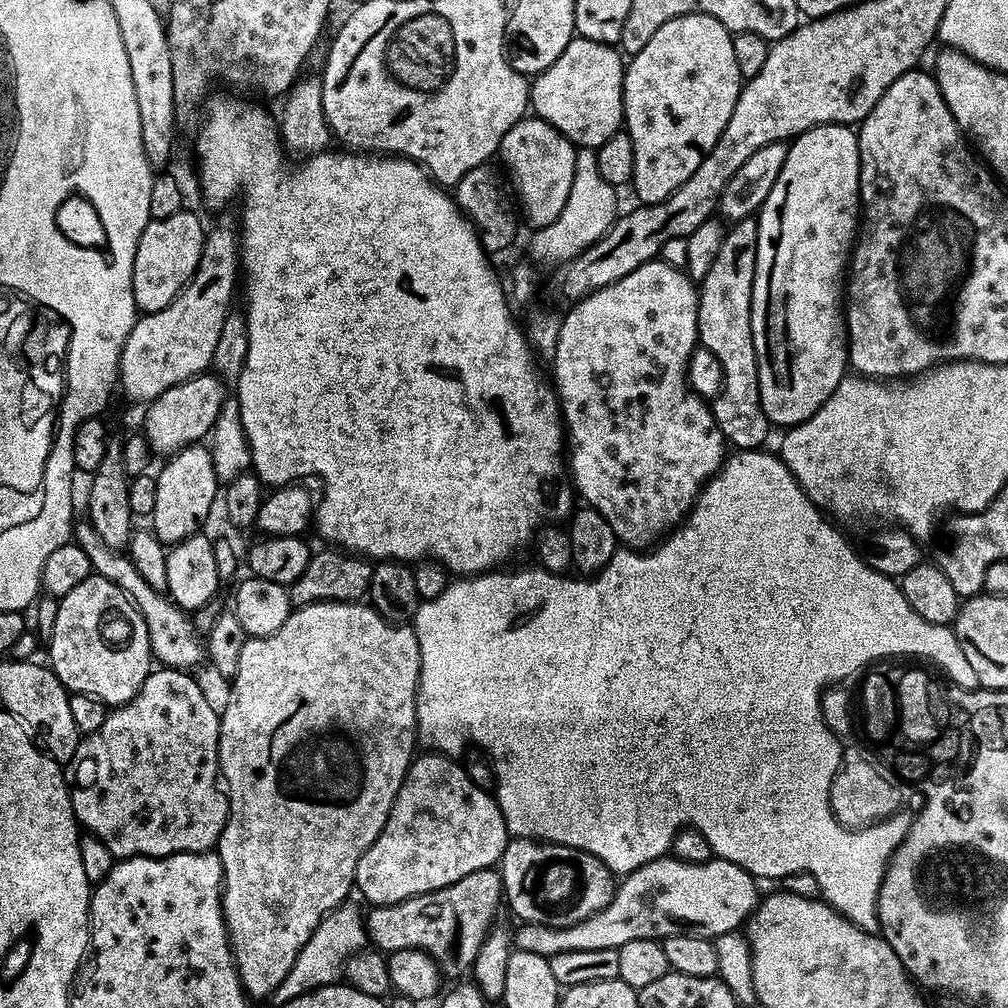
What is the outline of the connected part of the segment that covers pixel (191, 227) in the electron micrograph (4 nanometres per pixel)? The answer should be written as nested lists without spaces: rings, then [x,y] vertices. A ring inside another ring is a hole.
[[[189,210],[170,214],[170,218],[151,219],[138,238],[132,271],[134,302],[141,313],[157,312],[170,306],[173,298],[180,293],[200,267],[206,227]]]

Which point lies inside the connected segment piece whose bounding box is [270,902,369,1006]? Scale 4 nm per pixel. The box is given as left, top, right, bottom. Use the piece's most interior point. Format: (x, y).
(343, 932)

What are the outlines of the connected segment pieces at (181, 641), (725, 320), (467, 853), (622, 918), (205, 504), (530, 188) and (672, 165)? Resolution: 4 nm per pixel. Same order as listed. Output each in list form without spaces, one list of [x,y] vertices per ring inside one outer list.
[[[87,522],[75,525],[74,542],[82,550],[86,550],[86,558],[90,558],[93,573],[114,582],[114,586],[118,586],[118,590],[122,590],[129,602],[142,614],[142,622],[146,622],[146,634],[150,638],[150,650],[163,667],[192,670],[199,660],[205,659],[205,641],[189,613],[178,607],[171,596],[154,590],[154,586],[150,586],[150,582],[146,582],[146,578],[138,574],[138,566],[134,566],[129,556],[123,551],[106,546],[106,542],[98,538],[94,526]]]
[[[749,218],[737,220],[725,231],[722,250],[718,250],[718,258],[710,266],[706,278],[699,281],[698,295],[698,340],[703,347],[710,349],[722,362],[724,385],[722,390],[711,401],[710,407],[714,418],[718,422],[720,432],[729,445],[736,450],[756,450],[768,436],[770,425],[766,414],[762,410],[760,397],[760,383],[758,382],[758,358],[754,350],[752,337],[752,287],[756,273],[756,243],[758,242],[757,221]]]
[[[429,751],[428,756],[417,755],[408,768],[406,778],[394,798],[386,826],[362,854],[356,871],[355,891],[361,892],[369,905],[397,904],[411,896],[436,892],[447,884],[482,870],[499,865],[500,855],[508,845],[510,833],[504,815],[491,791],[474,786],[463,763],[456,764],[451,755]]]
[[[675,858],[651,860],[646,866],[627,873],[619,881],[612,901],[602,910],[598,910],[598,914],[565,928],[555,928],[549,924],[521,923],[520,929],[518,927],[515,929],[514,944],[519,951],[549,957],[564,954],[566,950],[617,949],[626,942],[634,942],[638,938],[660,940],[679,932],[693,932],[695,936],[715,938],[727,932],[736,932],[752,915],[758,903],[755,883],[757,884],[757,881],[751,872],[729,860],[711,858],[701,864],[687,864],[686,861]]]
[[[189,446],[169,455],[164,469],[156,476],[156,493],[152,496],[151,531],[158,539],[171,546],[187,536],[197,535],[208,520],[212,507],[218,504],[218,481],[214,474],[212,453],[204,446]]]
[[[535,114],[519,120],[508,131],[506,138],[502,138],[499,159],[504,159],[504,164],[508,167],[507,175],[514,192],[516,187],[518,200],[520,195],[523,219],[525,216],[532,223],[533,229],[550,226],[558,214],[562,214],[562,206],[566,206],[566,198],[570,198],[570,186],[574,186],[577,151],[577,145]]]
[[[699,14],[679,16],[670,22],[666,22],[666,26],[660,27],[654,34],[654,38],[650,38],[650,42],[646,42],[646,46],[642,46],[642,50],[638,50],[638,54],[627,61],[624,69],[623,127],[628,133],[630,142],[634,142],[634,174],[632,175],[630,188],[631,191],[636,191],[636,196],[640,199],[637,201],[641,205],[660,204],[674,195],[688,181],[690,174],[694,174],[694,170],[698,170],[698,166],[702,166],[702,162],[710,154],[710,150],[714,150],[722,130],[726,130],[726,122],[730,122],[730,114],[734,114],[734,106],[738,102],[738,94],[742,87],[742,77],[738,70],[738,62],[734,58],[732,37],[733,33],[729,32],[726,26],[722,26],[722,22],[718,22],[712,16]]]

